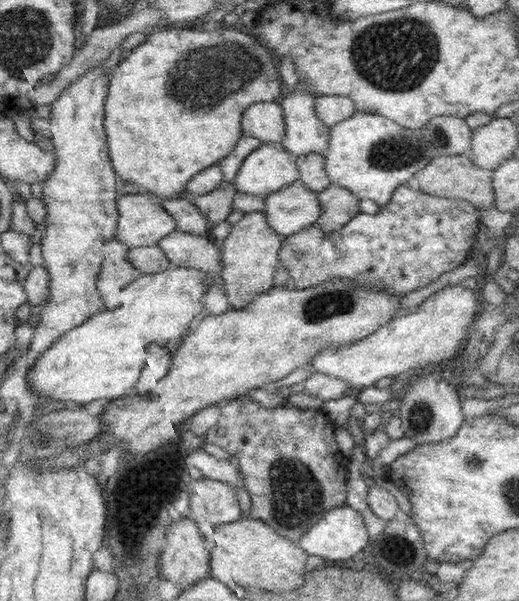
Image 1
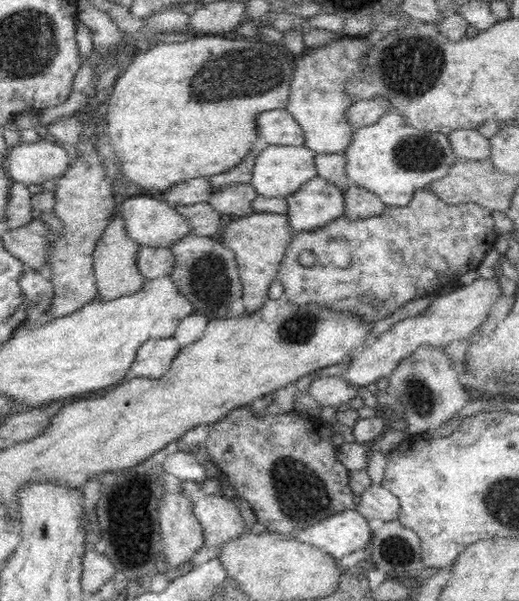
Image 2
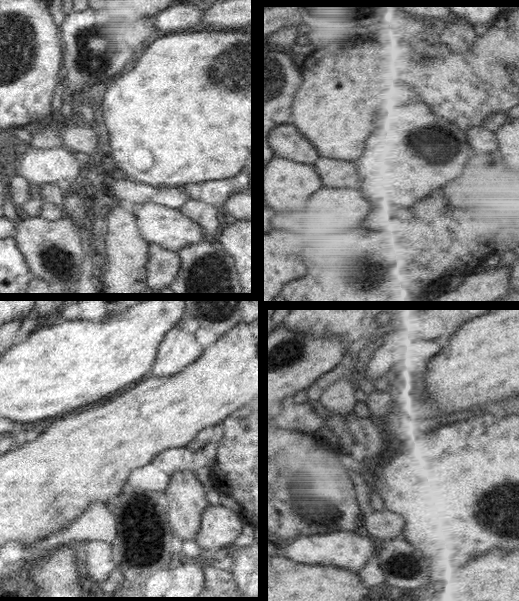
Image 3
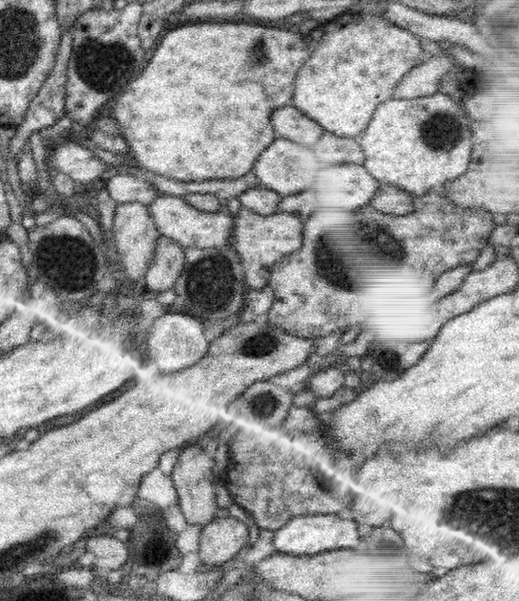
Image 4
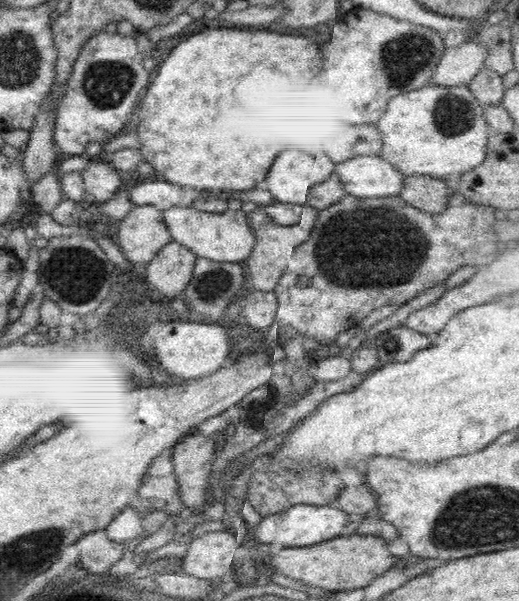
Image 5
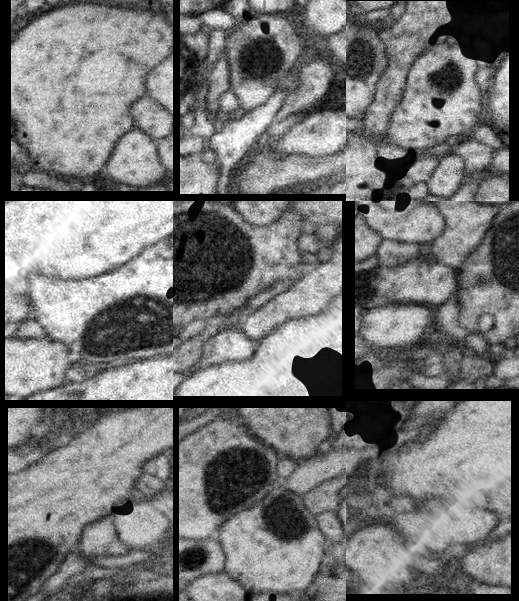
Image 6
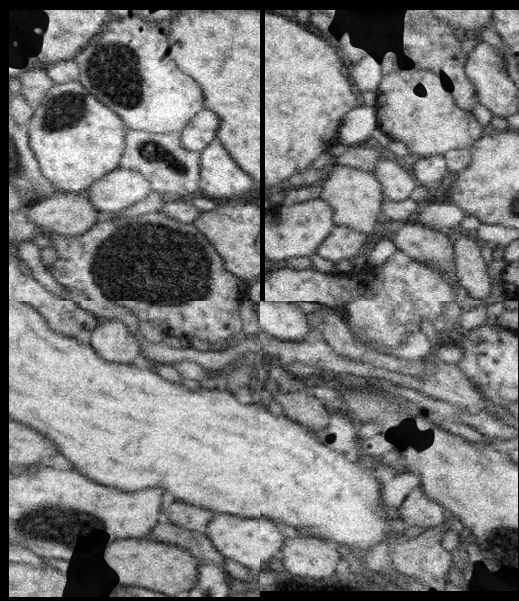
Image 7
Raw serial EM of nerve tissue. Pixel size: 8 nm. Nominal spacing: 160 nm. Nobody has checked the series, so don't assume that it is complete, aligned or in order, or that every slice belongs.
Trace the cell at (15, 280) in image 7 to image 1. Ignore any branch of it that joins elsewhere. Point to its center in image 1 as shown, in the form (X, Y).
(438, 331)

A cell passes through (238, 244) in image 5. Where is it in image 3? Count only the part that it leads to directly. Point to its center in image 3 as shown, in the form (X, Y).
(166, 227)

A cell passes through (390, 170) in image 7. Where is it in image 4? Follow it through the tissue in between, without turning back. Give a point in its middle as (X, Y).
(77, 161)

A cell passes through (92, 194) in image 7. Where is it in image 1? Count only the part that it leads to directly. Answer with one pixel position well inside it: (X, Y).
(291, 210)

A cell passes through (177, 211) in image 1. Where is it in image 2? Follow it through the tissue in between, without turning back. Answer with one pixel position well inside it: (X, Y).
(205, 221)

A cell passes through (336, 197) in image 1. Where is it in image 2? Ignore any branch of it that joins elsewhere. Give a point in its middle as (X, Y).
(359, 204)

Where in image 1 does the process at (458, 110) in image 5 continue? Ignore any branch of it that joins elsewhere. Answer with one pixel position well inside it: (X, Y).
(369, 156)

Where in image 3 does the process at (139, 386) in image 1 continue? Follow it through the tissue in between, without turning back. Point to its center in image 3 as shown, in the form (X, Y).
(178, 351)

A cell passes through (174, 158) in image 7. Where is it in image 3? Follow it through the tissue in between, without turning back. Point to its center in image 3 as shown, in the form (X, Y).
(335, 174)

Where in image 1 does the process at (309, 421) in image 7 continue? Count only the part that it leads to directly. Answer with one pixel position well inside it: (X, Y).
(185, 559)

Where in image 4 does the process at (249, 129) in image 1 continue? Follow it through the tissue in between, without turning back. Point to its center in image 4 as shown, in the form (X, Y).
(289, 122)

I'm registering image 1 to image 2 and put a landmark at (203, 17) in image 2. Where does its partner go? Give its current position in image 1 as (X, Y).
(201, 6)

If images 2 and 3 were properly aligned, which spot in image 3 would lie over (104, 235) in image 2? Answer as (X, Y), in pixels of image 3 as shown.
(102, 235)

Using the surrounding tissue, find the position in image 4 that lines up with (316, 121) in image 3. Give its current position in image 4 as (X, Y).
(308, 103)

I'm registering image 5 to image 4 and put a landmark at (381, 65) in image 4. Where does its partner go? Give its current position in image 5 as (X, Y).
(387, 59)

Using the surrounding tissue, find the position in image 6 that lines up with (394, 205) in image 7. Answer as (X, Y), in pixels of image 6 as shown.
(461, 200)

